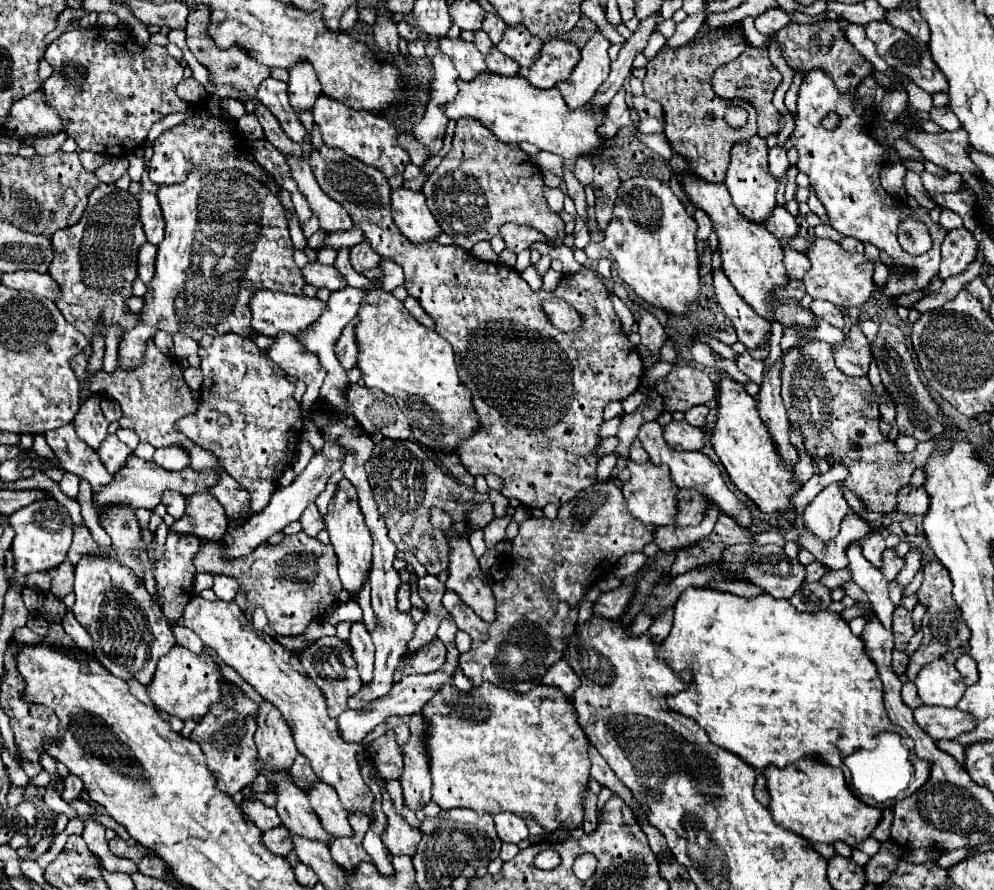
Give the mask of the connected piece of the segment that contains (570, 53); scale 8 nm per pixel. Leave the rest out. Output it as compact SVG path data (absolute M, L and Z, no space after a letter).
M551 39L543 43L541 55L529 69L519 69L519 75L525 77L537 89L551 89L559 81L567 81L573 67L579 63L579 49L563 39Z

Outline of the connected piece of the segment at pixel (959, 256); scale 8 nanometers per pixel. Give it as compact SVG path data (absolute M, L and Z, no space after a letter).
M965 227L961 229L953 229L947 231L945 241L941 243L941 271L939 271L939 279L949 279L953 275L961 275L967 265L971 265L977 257L977 241L973 237L971 231L967 231Z

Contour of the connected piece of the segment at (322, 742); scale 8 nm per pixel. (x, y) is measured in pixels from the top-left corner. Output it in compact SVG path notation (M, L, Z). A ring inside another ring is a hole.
M193 597L183 613L183 619L187 629L195 631L199 639L207 647L215 649L215 653L229 667L233 667L265 701L273 703L281 711L283 719L291 727L299 753L311 761L315 775L337 791L343 807L349 813L359 811L373 821L371 805L375 797L369 785L365 785L361 777L361 767L357 761L357 757L363 755L365 749L361 743L343 741L337 721L327 717L327 705L323 701L323 693L319 693L319 687L309 679L299 657L287 651L285 647L281 647L263 631L255 631L255 627L241 613L235 601L211 603L211 601L205 601L203 597Z

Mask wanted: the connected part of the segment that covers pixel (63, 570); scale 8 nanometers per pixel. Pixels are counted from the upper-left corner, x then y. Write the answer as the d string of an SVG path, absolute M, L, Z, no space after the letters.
M69 561L59 565L59 569L55 569L55 573L47 573L47 575L53 577L53 587L51 587L53 595L65 597L67 593L73 591L73 567Z

